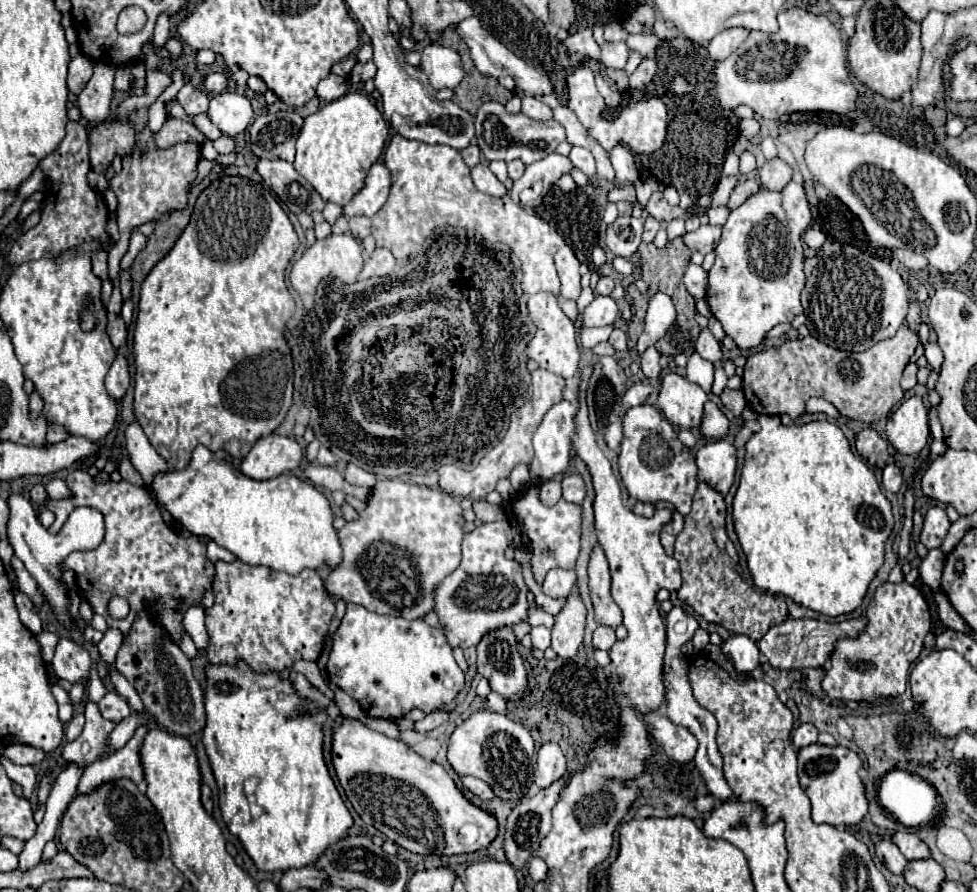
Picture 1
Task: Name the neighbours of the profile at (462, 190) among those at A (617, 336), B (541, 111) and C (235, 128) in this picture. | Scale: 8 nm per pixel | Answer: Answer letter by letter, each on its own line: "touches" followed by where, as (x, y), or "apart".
A: apart
B: apart
C: apart

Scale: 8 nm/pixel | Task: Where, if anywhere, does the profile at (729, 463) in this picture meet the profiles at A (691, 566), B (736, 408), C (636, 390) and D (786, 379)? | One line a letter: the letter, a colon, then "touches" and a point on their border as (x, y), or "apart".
A: touches (712, 487)
B: apart
C: apart
D: apart

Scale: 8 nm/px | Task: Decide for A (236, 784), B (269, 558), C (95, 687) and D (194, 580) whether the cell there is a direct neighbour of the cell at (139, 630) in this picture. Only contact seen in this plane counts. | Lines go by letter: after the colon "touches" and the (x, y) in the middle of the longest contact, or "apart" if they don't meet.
A: touches (204, 710)
B: apart
C: apart
D: touches (165, 632)

